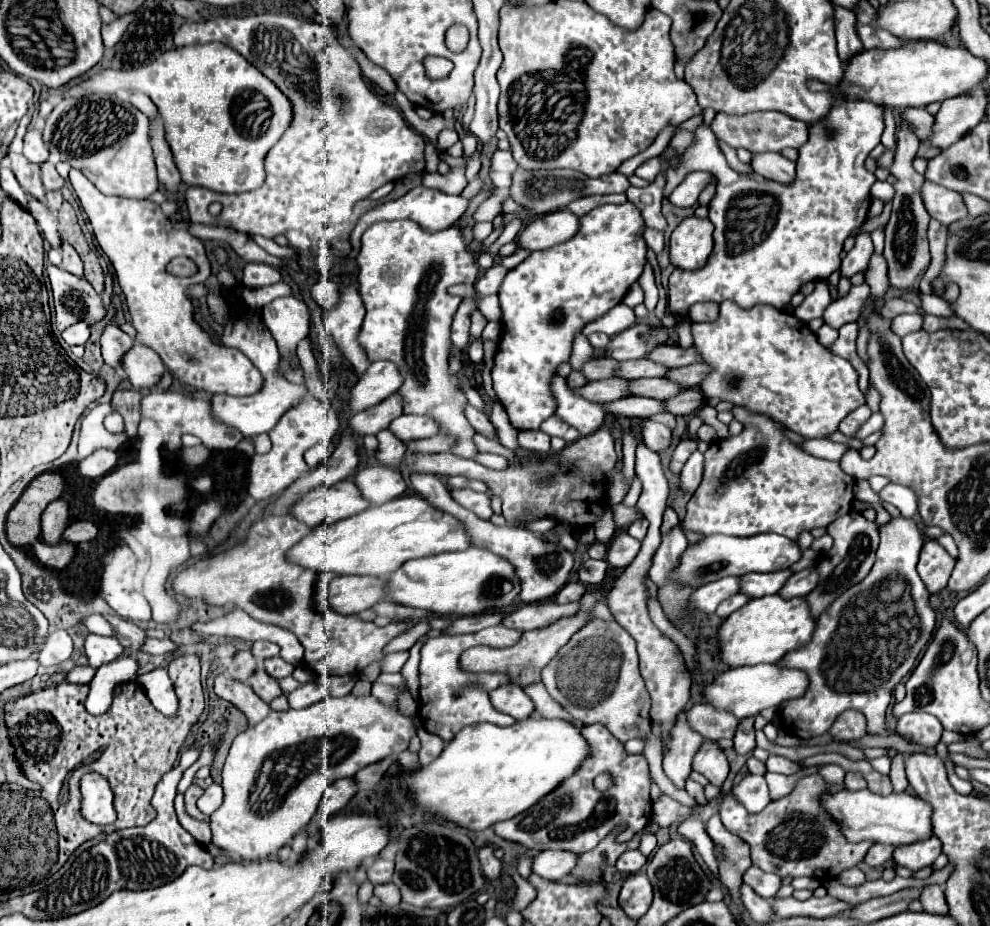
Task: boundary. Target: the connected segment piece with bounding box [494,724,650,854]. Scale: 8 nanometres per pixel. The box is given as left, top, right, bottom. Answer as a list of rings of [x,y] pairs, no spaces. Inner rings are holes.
[[[602,724],[584,726],[582,734],[592,748],[592,754],[582,768],[536,806],[510,820],[498,822],[494,826],[498,836],[532,850],[570,850],[584,854],[596,848],[598,842],[604,840],[620,822],[628,828],[618,834],[616,842],[628,842],[650,822],[650,770],[644,754],[626,754],[622,742],[616,740]],[[602,772],[608,772],[614,782],[606,792],[594,788],[594,778]]]

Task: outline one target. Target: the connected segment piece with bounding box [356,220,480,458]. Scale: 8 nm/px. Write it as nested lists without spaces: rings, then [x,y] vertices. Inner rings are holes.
[[[394,220],[394,222],[378,222],[370,226],[362,236],[362,250],[356,258],[360,274],[360,296],[366,306],[366,318],[362,324],[362,330],[358,334],[360,344],[366,348],[366,354],[370,362],[374,360],[390,360],[398,364],[404,384],[398,390],[404,396],[404,412],[406,414],[428,414],[436,422],[440,422],[442,430],[458,440],[452,454],[462,458],[472,458],[478,454],[474,450],[474,428],[470,422],[466,422],[466,416],[462,414],[466,406],[466,396],[460,390],[458,376],[450,376],[448,372],[448,348],[450,348],[450,326],[452,318],[462,302],[460,296],[450,296],[448,288],[454,284],[470,282],[474,284],[480,270],[476,264],[474,254],[468,250],[462,230],[458,224],[452,224],[450,228],[428,232],[420,224],[412,220]]]

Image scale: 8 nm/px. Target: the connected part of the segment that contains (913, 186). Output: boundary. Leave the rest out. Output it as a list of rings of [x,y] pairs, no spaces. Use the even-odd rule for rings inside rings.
[[[906,120],[900,122],[896,140],[898,140],[898,150],[896,150],[896,160],[894,160],[894,166],[890,168],[890,172],[898,178],[898,182],[894,184],[896,196],[892,200],[892,214],[886,224],[884,258],[888,262],[888,278],[890,278],[892,288],[908,290],[914,286],[914,282],[920,278],[920,274],[926,272],[926,268],[930,264],[930,250],[928,250],[928,238],[926,238],[930,214],[926,212],[924,200],[922,200],[924,176],[912,168],[912,160],[916,156],[920,140]]]

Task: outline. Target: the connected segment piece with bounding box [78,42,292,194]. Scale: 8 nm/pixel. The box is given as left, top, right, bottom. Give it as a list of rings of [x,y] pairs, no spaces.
[[[206,42],[194,46],[182,46],[160,54],[154,62],[132,70],[102,70],[78,84],[84,92],[116,94],[130,86],[130,90],[144,92],[152,98],[162,120],[166,122],[166,140],[174,154],[174,162],[182,174],[182,180],[190,186],[206,186],[210,190],[238,194],[256,190],[264,182],[264,156],[280,140],[286,128],[292,124],[290,98],[256,66],[252,66],[242,54],[222,42]]]

